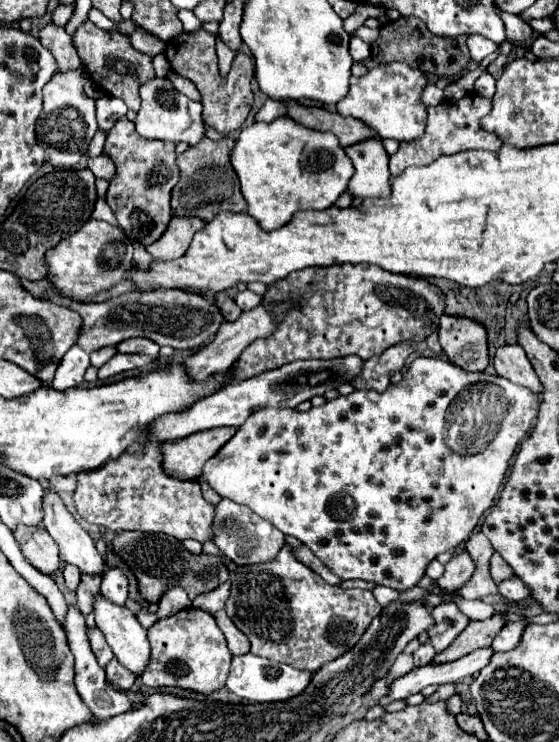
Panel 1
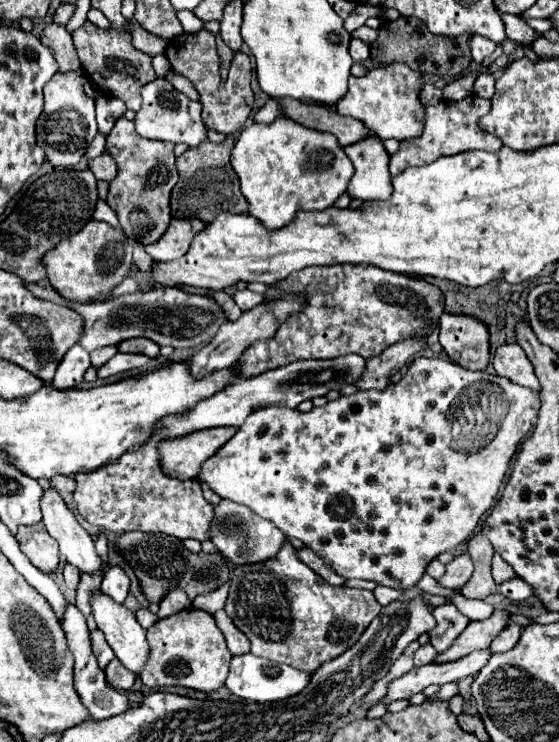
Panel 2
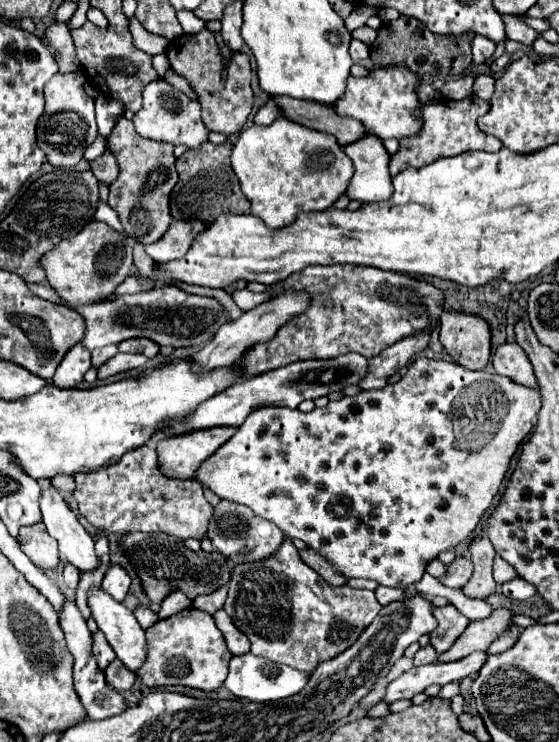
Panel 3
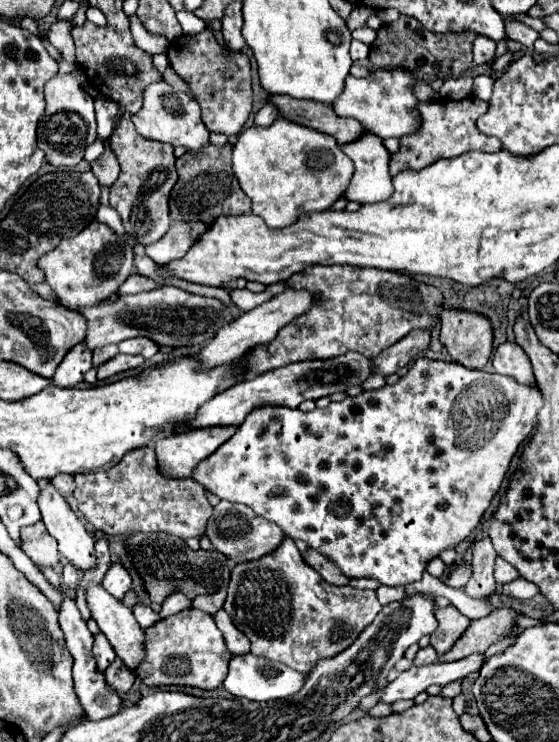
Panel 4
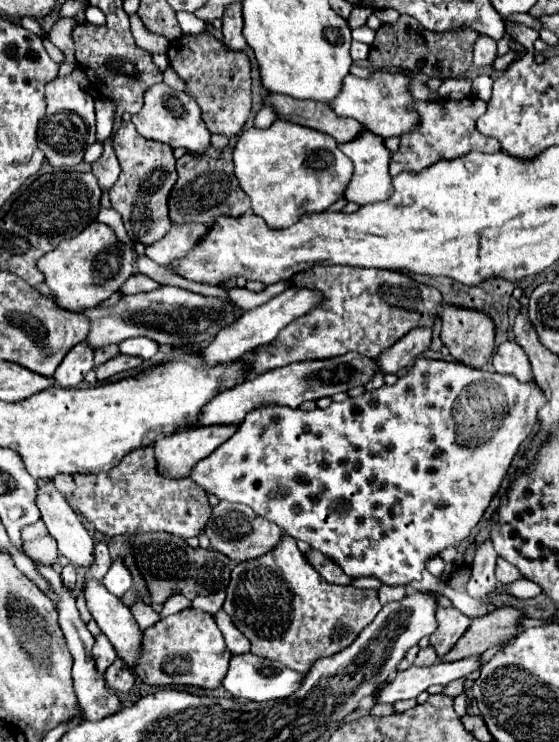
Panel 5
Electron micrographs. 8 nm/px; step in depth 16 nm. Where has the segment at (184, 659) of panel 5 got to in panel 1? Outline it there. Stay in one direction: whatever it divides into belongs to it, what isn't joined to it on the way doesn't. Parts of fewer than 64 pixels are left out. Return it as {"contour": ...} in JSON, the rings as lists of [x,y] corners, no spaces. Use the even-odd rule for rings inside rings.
{"contour":[[[186,608],[174,616],[162,618],[148,628],[148,642],[152,652],[144,672],[140,674],[146,686],[180,686],[202,694],[212,694],[224,686],[232,654],[212,614],[198,608]]]}

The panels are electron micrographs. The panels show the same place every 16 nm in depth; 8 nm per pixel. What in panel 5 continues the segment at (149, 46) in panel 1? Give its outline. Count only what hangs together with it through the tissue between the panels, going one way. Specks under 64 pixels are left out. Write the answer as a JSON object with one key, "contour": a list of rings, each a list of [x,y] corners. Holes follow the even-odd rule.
{"contour":[[[136,14],[130,16],[130,24],[132,24],[134,40],[140,48],[144,48],[146,52],[166,52],[168,40],[164,36],[156,36],[156,34],[148,32],[148,28],[142,26],[142,20]]]}

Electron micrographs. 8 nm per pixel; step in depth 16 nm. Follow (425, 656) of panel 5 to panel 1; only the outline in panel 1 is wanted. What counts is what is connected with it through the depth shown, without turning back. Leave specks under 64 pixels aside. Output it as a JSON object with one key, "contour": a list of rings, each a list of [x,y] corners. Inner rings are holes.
{"contour":[[[422,644],[416,652],[414,652],[414,664],[416,666],[426,666],[434,660],[436,656],[436,650],[432,648],[432,644]]]}

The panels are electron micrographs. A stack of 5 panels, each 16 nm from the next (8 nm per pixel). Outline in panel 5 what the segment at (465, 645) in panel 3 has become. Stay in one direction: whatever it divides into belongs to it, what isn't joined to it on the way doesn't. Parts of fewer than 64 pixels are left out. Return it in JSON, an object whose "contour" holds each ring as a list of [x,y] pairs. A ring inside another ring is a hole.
{"contour":[[[496,608],[486,616],[474,618],[468,632],[442,660],[456,662],[468,656],[480,656],[488,648],[516,638],[520,632],[520,618],[524,618],[524,610],[516,608]]]}

